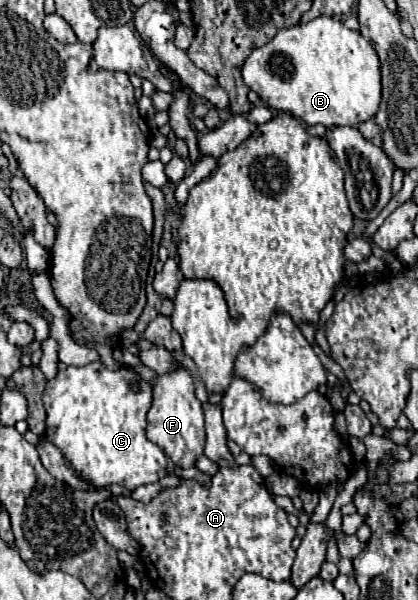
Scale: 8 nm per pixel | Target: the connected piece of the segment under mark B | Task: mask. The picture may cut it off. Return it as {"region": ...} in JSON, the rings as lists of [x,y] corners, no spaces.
{"region":[[[316,17],[308,23],[282,29],[264,47],[254,49],[242,67],[244,83],[260,95],[272,111],[284,111],[306,125],[348,125],[358,127],[376,115],[380,103],[380,61],[372,45],[358,33],[348,29],[340,17]]]}

